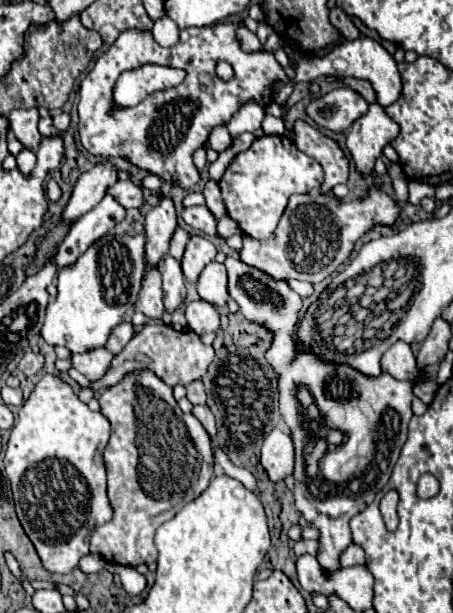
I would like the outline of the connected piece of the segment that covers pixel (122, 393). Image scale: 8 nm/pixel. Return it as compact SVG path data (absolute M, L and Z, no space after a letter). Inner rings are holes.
M152 370L126 374L116 386L106 388L98 402L112 424L104 464L114 516L108 524L96 526L90 552L114 564L150 564L158 556L154 546L156 528L174 518L192 498L198 498L214 476L210 436L194 416L182 414L172 388L160 382Z

